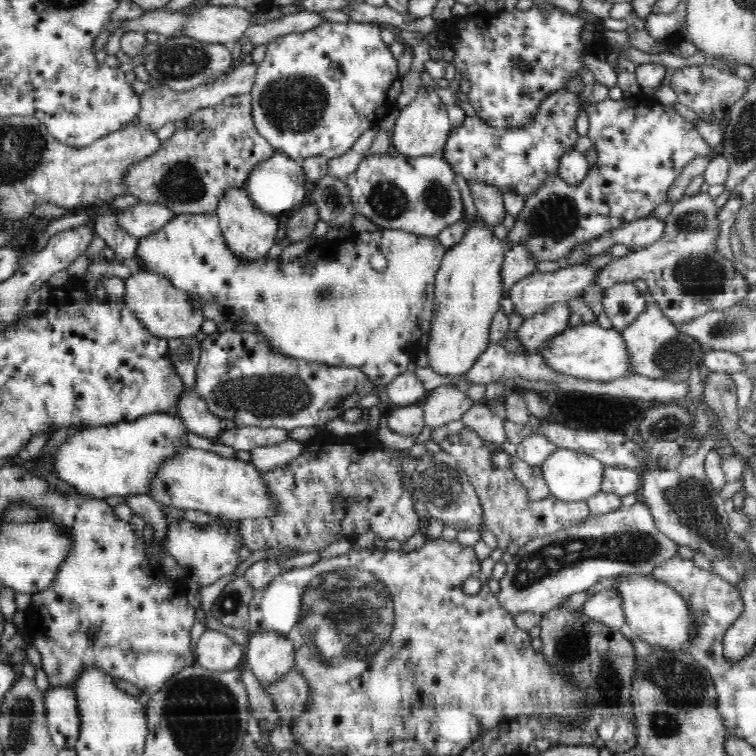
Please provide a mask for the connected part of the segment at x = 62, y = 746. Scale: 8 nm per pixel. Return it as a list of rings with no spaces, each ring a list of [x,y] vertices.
[[[72,686],[46,690],[46,717],[50,735],[58,751],[75,748],[80,737],[78,699]]]

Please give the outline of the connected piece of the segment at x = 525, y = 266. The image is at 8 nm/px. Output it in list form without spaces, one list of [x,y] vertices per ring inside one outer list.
[[[507,247],[501,271],[505,290],[510,291],[514,284],[518,283],[522,278],[537,272],[537,263],[538,261],[530,255],[528,247]]]

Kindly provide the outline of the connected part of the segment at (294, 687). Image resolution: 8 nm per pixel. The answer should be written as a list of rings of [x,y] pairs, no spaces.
[[[294,668],[282,680],[262,688],[272,695],[274,706],[284,726],[292,727],[294,720],[302,716],[306,710],[310,698],[308,681]]]

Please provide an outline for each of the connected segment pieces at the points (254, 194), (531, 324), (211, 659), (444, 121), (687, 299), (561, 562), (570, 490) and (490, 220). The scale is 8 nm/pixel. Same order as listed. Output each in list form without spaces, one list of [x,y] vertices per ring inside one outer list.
[[[274,150],[268,161],[263,161],[246,181],[244,188],[250,200],[266,214],[286,214],[288,210],[296,210],[306,200],[306,180],[303,167],[298,161]]]
[[[556,302],[548,306],[544,312],[524,320],[516,335],[528,352],[534,352],[546,340],[568,328],[571,314],[566,303]]]
[[[207,628],[195,650],[196,664],[208,670],[234,670],[243,663],[242,645],[217,630]]]
[[[422,87],[418,90],[414,100],[406,108],[399,110],[394,128],[390,132],[391,151],[406,158],[441,155],[451,127],[449,114],[434,88]]]
[[[701,192],[678,199],[664,220],[662,238],[651,246],[630,250],[628,256],[612,259],[593,284],[605,291],[618,283],[642,279],[664,316],[678,324],[742,302],[749,292],[748,280],[716,249],[720,219],[714,200],[708,193]]]
[[[639,501],[632,506],[624,506],[621,504],[612,512],[600,515],[591,515],[585,522],[574,524],[569,528],[558,530],[558,532],[548,534],[548,536],[544,536],[542,538],[532,538],[530,539],[530,542],[526,542],[526,544],[524,544],[522,548],[520,548],[520,550],[513,555],[512,561],[507,564],[506,572],[503,578],[499,580],[500,591],[496,593],[496,598],[498,599],[500,606],[508,612],[511,612],[513,615],[520,614],[520,612],[540,612],[544,614],[547,613],[552,607],[559,606],[560,602],[565,600],[568,596],[570,596],[570,594],[574,594],[574,592],[587,591],[590,586],[594,586],[596,582],[600,582],[600,580],[604,580],[604,578],[612,578],[612,576],[644,576],[649,577],[652,580],[653,570],[660,568],[660,566],[664,565],[667,561],[679,556],[678,554],[678,545],[676,545],[671,538],[668,538],[666,535],[662,534],[662,531],[657,528],[656,522],[652,517],[652,513],[650,513],[650,507],[648,507],[646,503]]]
[[[557,449],[540,467],[550,492],[560,500],[585,501],[602,491],[605,463],[594,455]]]
[[[472,184],[470,191],[483,222],[492,227],[502,224],[506,214],[502,193],[486,184]]]

